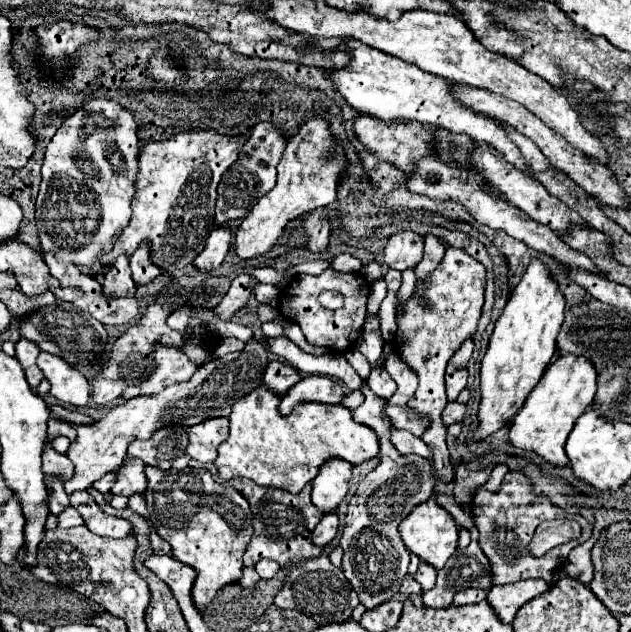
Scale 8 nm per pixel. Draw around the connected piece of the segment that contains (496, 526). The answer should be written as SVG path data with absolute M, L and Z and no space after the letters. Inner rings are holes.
M507 472L503 478L503 484L501 484L501 490L495 494L481 488L473 498L471 514L473 514L475 526L479 530L479 546L491 564L491 574L489 574L491 584L509 584L509 582L515 582L519 578L543 578L549 586L553 586L553 574L557 570L561 570L563 562L567 560L567 554L575 546L579 546L591 538L591 524L583 516L567 514L563 508L553 506L547 498L535 496L531 492L531 484L527 482L527 478L519 472ZM553 518L577 520L581 524L581 536L567 544L567 554L565 554L565 546L561 546L561 548L549 550L541 558L535 558L527 550L527 546L533 538L533 532L535 532L537 524L541 524L543 520L553 520Z

